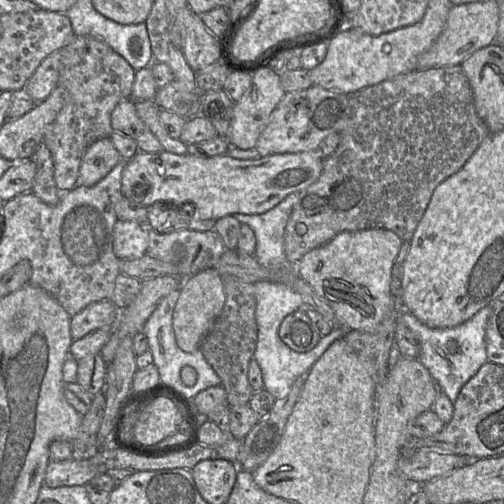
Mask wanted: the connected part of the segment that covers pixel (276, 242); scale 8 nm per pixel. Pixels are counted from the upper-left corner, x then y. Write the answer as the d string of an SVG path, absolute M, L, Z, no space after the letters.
M299 192L286 196L278 205L263 214L233 214L241 224L247 224L256 237L254 258L266 268L294 265L286 257L284 233L288 219L298 201Z

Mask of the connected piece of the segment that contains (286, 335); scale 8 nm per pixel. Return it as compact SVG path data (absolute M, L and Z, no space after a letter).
M306 308L284 318L279 331L281 340L296 352L308 352L320 341L321 334L307 315Z

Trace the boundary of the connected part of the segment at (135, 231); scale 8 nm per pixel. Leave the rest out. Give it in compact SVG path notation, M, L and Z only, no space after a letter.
M118 220L113 229L113 250L120 260L135 260L147 254L148 229L135 221Z

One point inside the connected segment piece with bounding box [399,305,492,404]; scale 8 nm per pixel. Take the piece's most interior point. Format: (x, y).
(452, 356)

